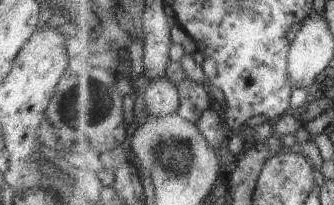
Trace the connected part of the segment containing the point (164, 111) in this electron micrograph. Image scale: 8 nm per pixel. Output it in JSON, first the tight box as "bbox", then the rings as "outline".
{"bbox":[144,78,181,117],"outline":[[[169,78],[154,81],[144,90],[147,109],[155,117],[167,117],[178,113],[181,98],[178,84],[173,84]]]}

